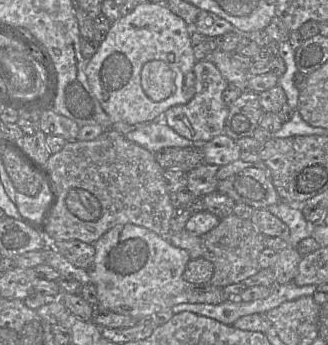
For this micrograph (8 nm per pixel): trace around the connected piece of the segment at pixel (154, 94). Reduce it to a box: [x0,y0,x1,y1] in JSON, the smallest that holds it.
[141,61,175,102]

